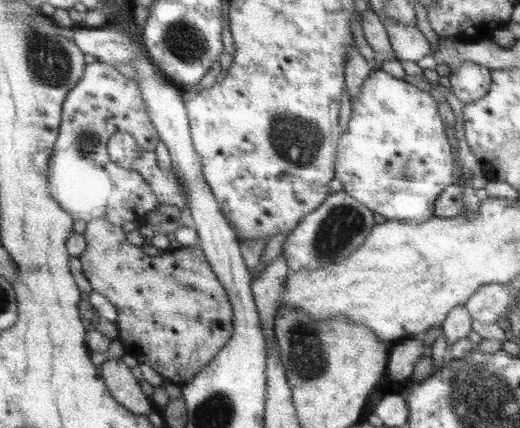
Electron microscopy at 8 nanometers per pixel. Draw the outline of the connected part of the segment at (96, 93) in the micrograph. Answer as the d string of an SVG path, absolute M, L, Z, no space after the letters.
M96 60L86 64L85 71L62 103L62 120L54 150L50 155L48 182L51 195L73 219L83 219L86 223L95 218L103 218L121 226L127 221L141 221L149 211L160 204L150 183L138 173L128 170L110 160L108 139L117 132L129 132L140 147L155 151L160 142L159 134L149 117L145 102L139 95L136 81L121 74L115 66Z

